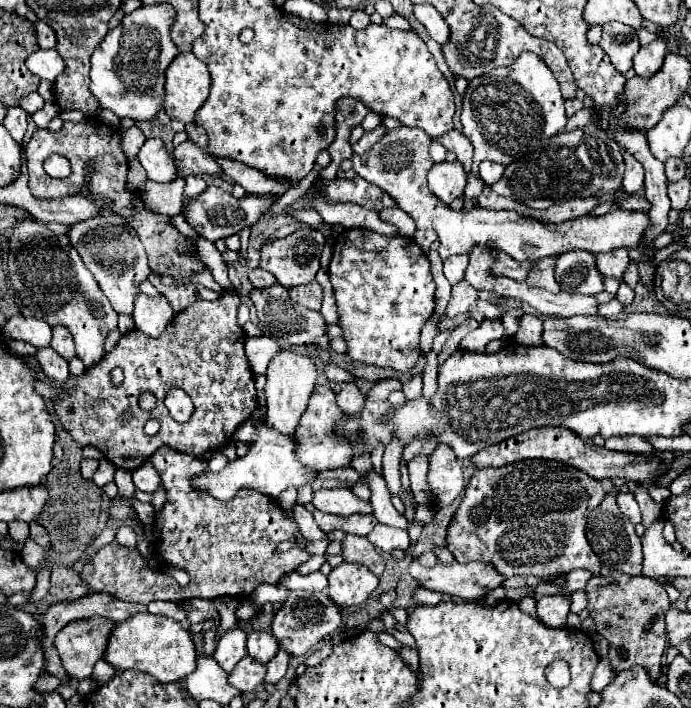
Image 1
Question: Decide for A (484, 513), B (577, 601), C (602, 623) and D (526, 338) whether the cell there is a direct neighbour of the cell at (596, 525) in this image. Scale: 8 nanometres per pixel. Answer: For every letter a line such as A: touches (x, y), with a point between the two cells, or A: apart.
A: touches (585, 532)
B: apart
C: touches (626, 572)
D: apart

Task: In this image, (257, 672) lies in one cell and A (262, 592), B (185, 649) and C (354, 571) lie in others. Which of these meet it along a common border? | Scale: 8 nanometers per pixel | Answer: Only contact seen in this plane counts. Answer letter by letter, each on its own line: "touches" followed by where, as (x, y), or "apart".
A: apart
B: apart
C: apart

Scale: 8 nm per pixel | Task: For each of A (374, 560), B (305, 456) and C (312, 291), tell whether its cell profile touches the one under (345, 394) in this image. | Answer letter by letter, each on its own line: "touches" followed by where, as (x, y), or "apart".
A: apart
B: touches (337, 404)
C: apart

